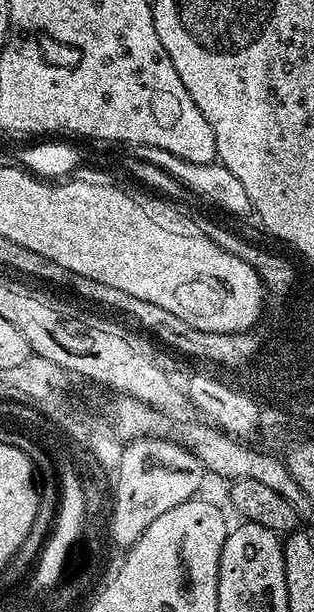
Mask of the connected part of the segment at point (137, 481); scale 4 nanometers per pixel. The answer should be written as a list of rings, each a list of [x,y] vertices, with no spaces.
[[[163,435],[126,442],[115,471],[115,506],[110,506],[109,519],[111,515],[111,537],[122,547],[130,547],[157,515],[165,515],[165,511],[192,500],[205,478],[204,465],[186,444],[166,441]]]

